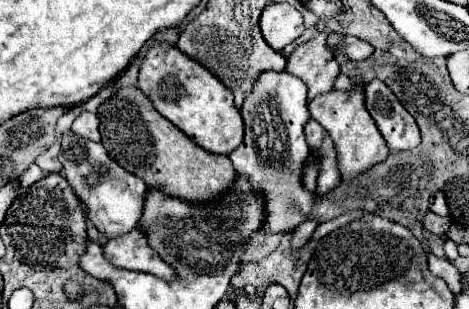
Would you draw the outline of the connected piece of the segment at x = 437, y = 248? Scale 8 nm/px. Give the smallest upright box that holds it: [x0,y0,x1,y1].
[424,231,446,258]

